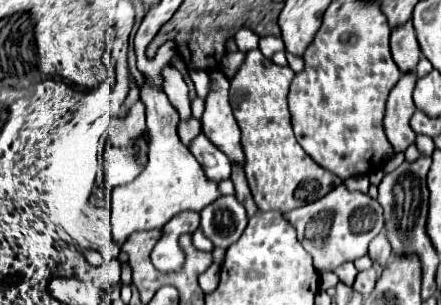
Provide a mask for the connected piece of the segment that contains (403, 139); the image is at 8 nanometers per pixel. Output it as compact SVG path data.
M401 74L397 86L389 92L387 108L385 108L385 134L393 144L395 152L405 150L411 142L415 142L413 128L409 126L409 118L415 112L415 104L411 98L415 86L415 74Z

